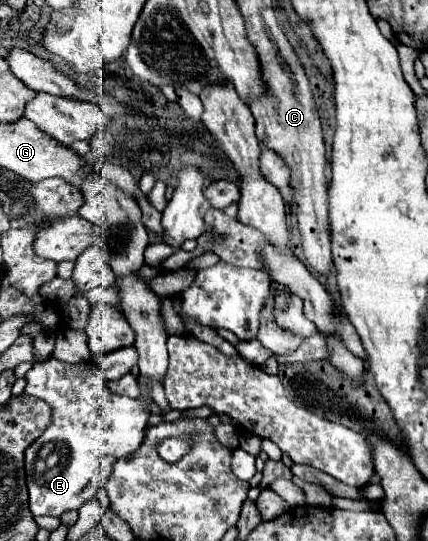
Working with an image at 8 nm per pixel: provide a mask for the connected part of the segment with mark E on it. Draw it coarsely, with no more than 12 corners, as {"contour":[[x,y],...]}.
{"contour":[[90,361],[34,363],[24,393],[52,407],[26,449],[34,517],[98,493],[140,447],[142,399]]}

